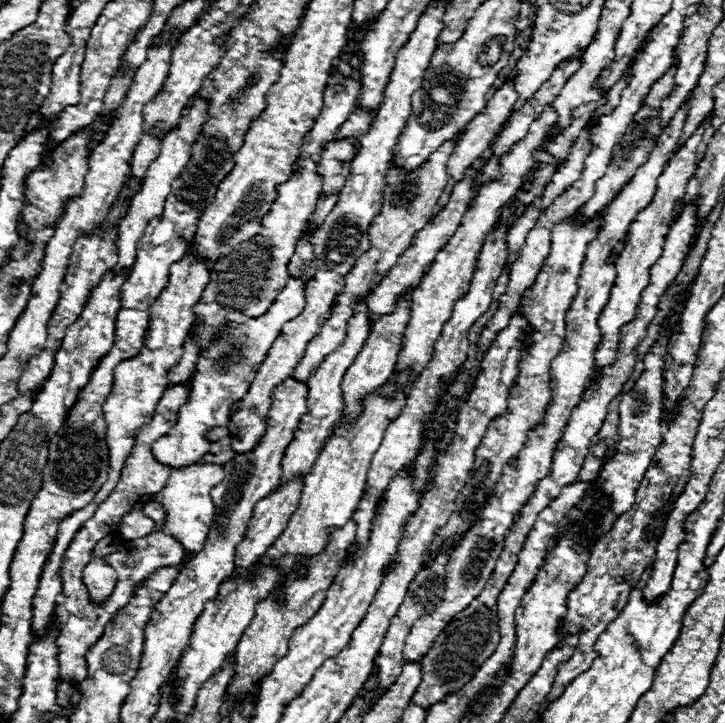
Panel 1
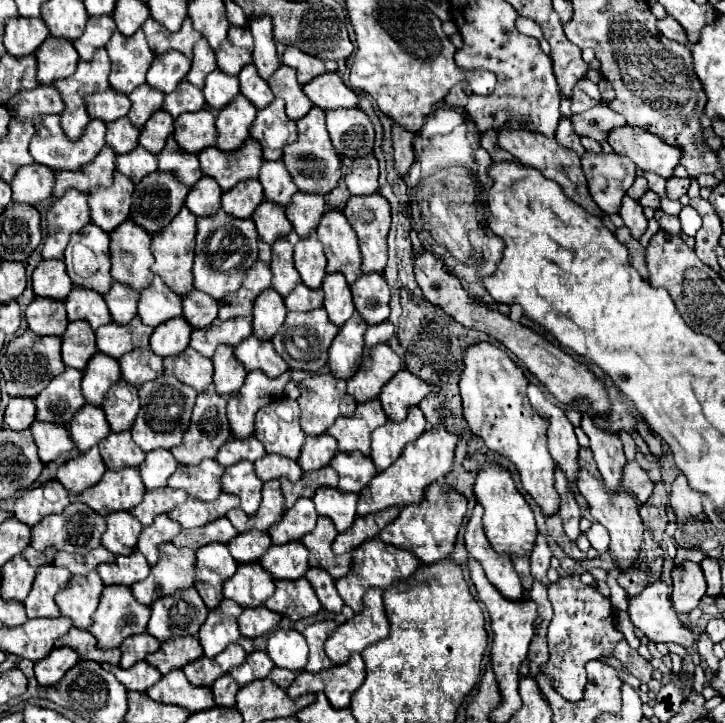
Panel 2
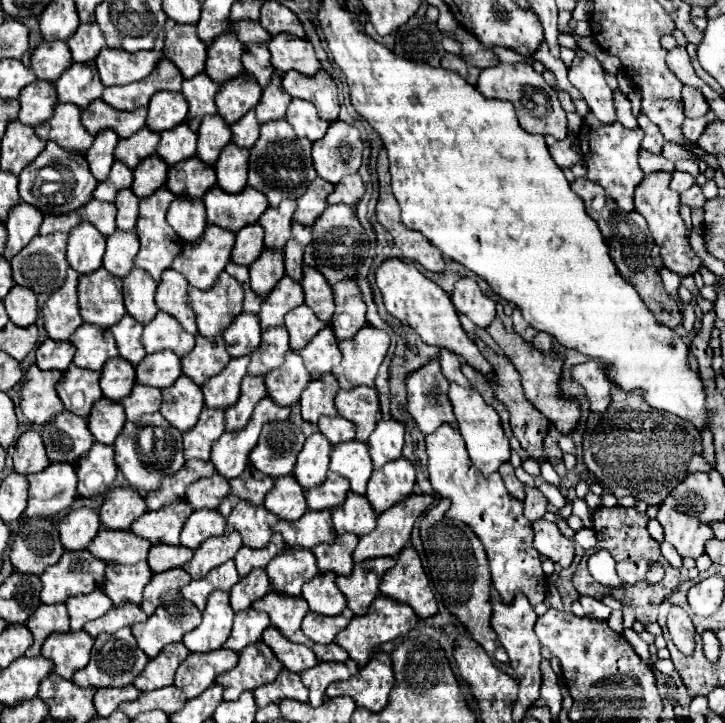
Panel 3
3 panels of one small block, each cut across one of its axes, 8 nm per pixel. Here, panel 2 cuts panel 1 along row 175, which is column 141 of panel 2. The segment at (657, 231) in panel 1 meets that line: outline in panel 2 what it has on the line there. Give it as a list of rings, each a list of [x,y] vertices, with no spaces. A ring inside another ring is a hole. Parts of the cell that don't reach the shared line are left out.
[[[148,662],[134,664],[132,668],[124,670],[120,666],[108,666],[108,672],[112,672],[120,684],[126,686],[128,692],[146,692],[150,686],[154,686],[162,676],[156,672],[156,668],[150,668]]]

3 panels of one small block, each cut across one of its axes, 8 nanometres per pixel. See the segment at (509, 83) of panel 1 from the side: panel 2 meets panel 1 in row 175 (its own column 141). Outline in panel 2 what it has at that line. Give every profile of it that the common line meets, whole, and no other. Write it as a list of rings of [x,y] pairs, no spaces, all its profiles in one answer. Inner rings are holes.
[[[112,432],[108,440],[102,440],[98,444],[98,448],[106,468],[112,472],[118,472],[122,468],[138,468],[146,458],[146,452],[132,440],[130,432]]]

